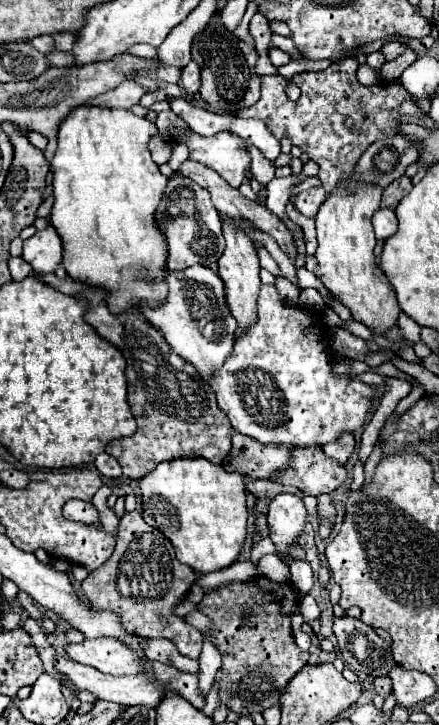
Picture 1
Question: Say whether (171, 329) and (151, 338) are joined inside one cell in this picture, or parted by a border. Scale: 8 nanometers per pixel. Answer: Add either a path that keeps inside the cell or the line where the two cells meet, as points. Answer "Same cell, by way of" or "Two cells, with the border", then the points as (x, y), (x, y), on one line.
Two cells, with the border (139, 307), (146, 320), (153, 324), (154, 328), (160, 330), (170, 348), (182, 360), (194, 366), (202, 380), (207, 382), (207, 385), (212, 386)

